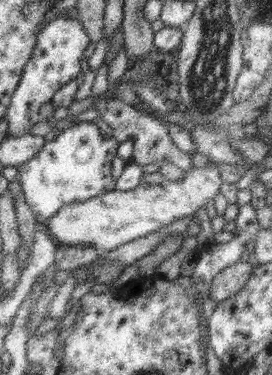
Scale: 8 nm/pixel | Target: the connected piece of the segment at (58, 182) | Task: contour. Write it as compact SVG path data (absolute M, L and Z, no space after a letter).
M69 123L63 124L63 128L58 137L51 141L45 141L43 147L32 159L18 166L17 175L22 182L22 194L24 194L26 204L30 206L35 220L39 224L42 224L46 219L50 219L50 217L54 217L61 207L98 197L103 193L114 190L116 185L112 177L112 159L114 159L115 151L118 151L121 144L113 137L109 139L104 137L96 123Z

